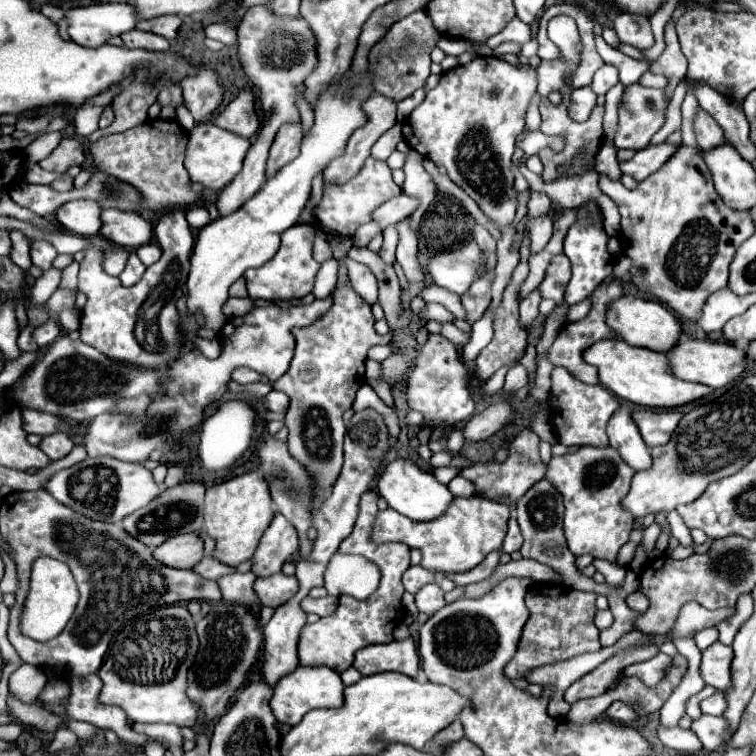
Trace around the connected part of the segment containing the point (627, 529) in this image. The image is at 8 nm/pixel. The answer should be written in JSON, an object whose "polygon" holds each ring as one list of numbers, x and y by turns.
{"polygon":[[579,447,573,453,553,457,547,463,545,479,559,489,565,503,565,537,575,555,593,555,595,559,615,561,621,545,627,543,633,531,633,515,621,507,621,499,629,493,629,483,635,471,619,457,617,449,607,447]]}

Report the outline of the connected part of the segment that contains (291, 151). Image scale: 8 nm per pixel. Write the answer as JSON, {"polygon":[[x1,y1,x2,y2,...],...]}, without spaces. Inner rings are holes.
{"polygon":[[301,121,287,123,279,129,279,133,275,135,275,141,271,145,271,153,269,153,269,161,267,161,267,177,275,175,281,165,287,165,291,159,297,157,301,139,303,139]]}

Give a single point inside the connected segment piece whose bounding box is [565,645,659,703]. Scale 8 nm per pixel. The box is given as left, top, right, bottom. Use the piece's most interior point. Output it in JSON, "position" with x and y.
{"position":[599,680]}

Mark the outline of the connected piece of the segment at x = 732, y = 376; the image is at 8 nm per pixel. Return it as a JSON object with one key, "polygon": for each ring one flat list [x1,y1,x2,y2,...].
{"polygon":[[681,339,667,355,671,359,671,371,675,377,693,381,693,383,701,383,701,385,709,385,713,389,725,387,727,383,741,377,747,369,747,353,725,341]]}

